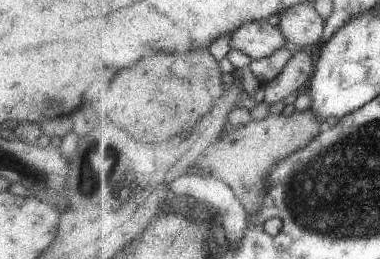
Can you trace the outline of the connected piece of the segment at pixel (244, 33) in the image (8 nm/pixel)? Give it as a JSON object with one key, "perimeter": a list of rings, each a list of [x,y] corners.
{"perimeter":[[[268,20],[243,25],[233,35],[233,48],[240,49],[252,60],[270,57],[286,47],[290,47],[290,43],[284,30],[280,25],[273,27]]]}

